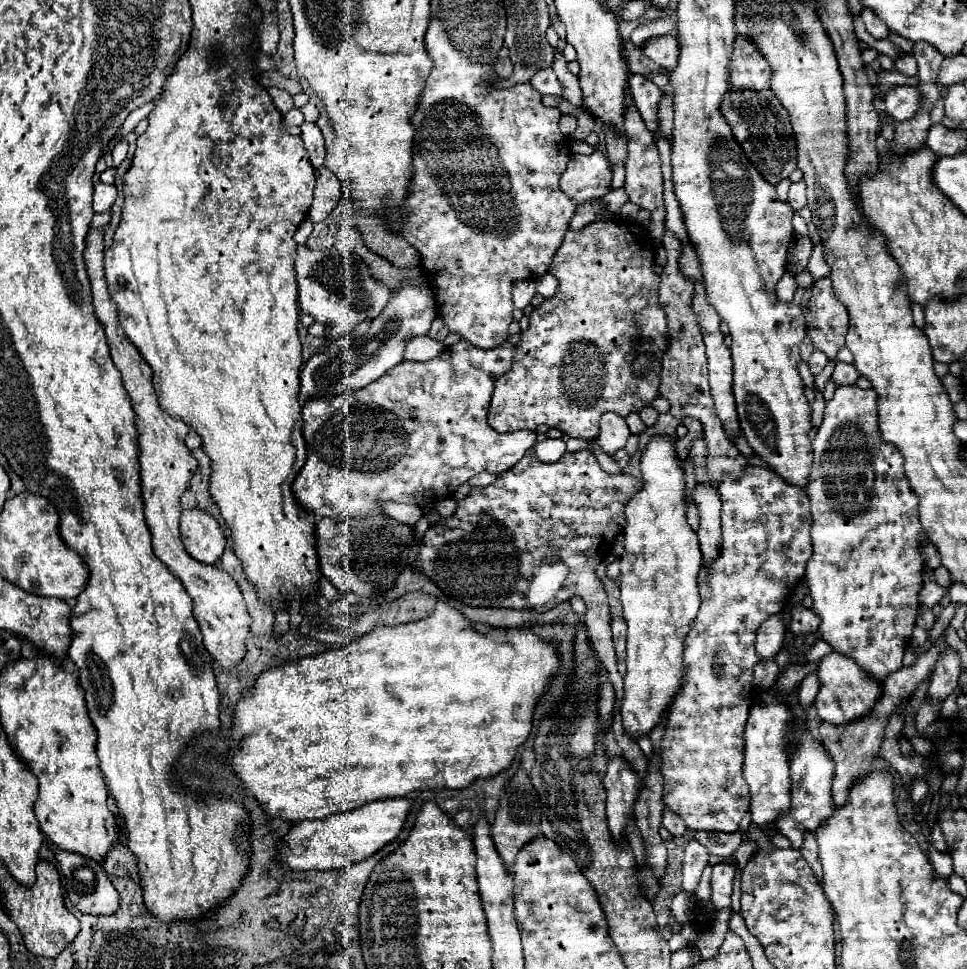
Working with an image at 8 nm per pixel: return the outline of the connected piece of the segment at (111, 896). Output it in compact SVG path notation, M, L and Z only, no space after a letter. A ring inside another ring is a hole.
M55 851L61 873L63 873L63 887L71 903L81 911L89 915L113 915L119 907L119 893L111 885L103 865L95 861L87 861L87 857L79 857L77 853L67 853L67 851Z

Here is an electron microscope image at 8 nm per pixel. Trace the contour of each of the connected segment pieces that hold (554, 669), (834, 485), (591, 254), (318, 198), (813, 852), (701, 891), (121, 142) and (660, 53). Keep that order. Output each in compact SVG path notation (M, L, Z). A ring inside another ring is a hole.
M437 603L435 611L427 619L405 623L405 625L395 625L395 627L377 627L371 633L367 633L363 639L353 641L341 649L325 651L317 657L305 657L303 661L297 661L295 665L287 663L281 669L271 669L271 673L263 673L263 677L257 679L255 687L239 701L235 709L235 723L233 723L231 735L235 737L235 741L239 741L239 747L231 753L231 767L245 783L247 791L255 795L255 799L263 805L263 809L267 809L267 813L271 813L273 817L295 821L295 823L301 821L287 835L287 841L283 841L283 853L279 855L279 859L287 867L299 869L299 871L343 869L353 863L369 859L371 855L375 855L385 845L397 839L413 807L413 799L405 797L411 791L445 789L445 787L465 789L475 779L489 779L505 771L507 767L511 767L515 759L515 751L527 741L531 733L535 705L547 693L551 681L559 675L559 671L561 671L561 661L559 661L559 647L555 641L541 639L527 627L513 629L513 627L493 627L489 623L475 623L475 621L465 619L451 605Z
M839 385L835 389L835 395L831 401L827 401L825 405L825 417L823 417L823 425L817 431L817 437L813 441L813 471L809 477L809 485L807 485L807 497L811 501L811 515L813 515L813 525L811 525L811 541L813 541L813 559L809 559L807 563L807 571L805 571L805 579L813 597L813 611L821 617L821 625L819 625L819 633L823 635L823 641L829 641L829 645L833 645L835 651L849 655L851 659L857 661L857 665L871 673L873 677L877 677L879 681L883 681L889 673L897 671L903 663L903 653L907 647L907 639L911 637L911 631L915 627L915 619L917 619L917 611L919 611L919 603L917 603L917 595L921 591L923 585L923 559L919 553L919 537L923 533L921 523L919 523L919 513L917 513L917 495L911 491L911 485L907 481L905 469L903 469L903 455L901 451L883 441L881 433L879 433L879 425L877 425L877 393L873 393L873 389L861 389L857 385Z
M599 221L599 223L591 223L585 225L581 231L567 231L563 237L561 247L555 251L553 255L553 263L549 265L549 273L553 277L557 277L559 281L559 291L545 299L539 307L535 307L529 315L529 329L521 333L521 341L515 347L515 359L511 369L501 375L495 381L495 391L491 397L491 407L489 407L489 425L493 429L497 429L499 433L509 433L509 431L519 431L519 429L531 429L535 431L541 423L555 427L559 431L563 431L569 437L579 437L579 439L595 439L597 431L599 431L599 419L603 413L619 409L617 413L621 417L627 417L629 413L639 413L643 407L649 407L653 403L653 399L659 395L659 375L661 375L661 357L667 351L669 343L669 335L667 335L667 317L657 301L657 287L659 287L659 275L655 275L653 271L655 265L655 251L653 251L653 243L647 235L647 231L643 227L637 227L637 223L629 223L629 221ZM637 341L643 341L643 353L651 353L653 355L653 363L647 369L647 375L635 375L631 365L639 355L639 349L635 347Z
M319 167L315 171L315 179L317 179L317 185L315 185L313 203L309 209L309 219L313 223L319 223L335 209L337 201L341 199L341 181L327 167Z
M809 833L805 837L805 843L803 843L803 849L801 849L801 855L805 857L805 861L809 863L809 867L813 869L817 881L821 883L823 881L823 869L821 869L821 861L819 861L819 855L817 855L817 841L815 837Z
M706 866L703 870L700 883L697 891L695 892L695 896L697 900L701 902L706 902L710 900L711 895L711 886L710 886L710 877L712 872L712 866Z
M117 137L112 152L113 164L118 167L127 157L128 143L125 139Z
M675 35L653 37L647 43L643 43L643 53L649 59L653 59L659 67L673 71L677 67L677 59L679 59L679 41Z

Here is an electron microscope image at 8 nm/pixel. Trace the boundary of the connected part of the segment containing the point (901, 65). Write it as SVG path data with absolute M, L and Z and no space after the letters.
M907 53L905 57L899 57L895 61L895 69L899 73L903 73L903 75L917 75L917 61L915 61L915 57L911 53Z

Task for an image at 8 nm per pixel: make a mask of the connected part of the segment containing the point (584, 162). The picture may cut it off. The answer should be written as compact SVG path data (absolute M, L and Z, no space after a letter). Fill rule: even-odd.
M601 151L591 155L573 155L563 177L561 191L571 195L577 205L597 199L609 193L611 183L611 165Z

